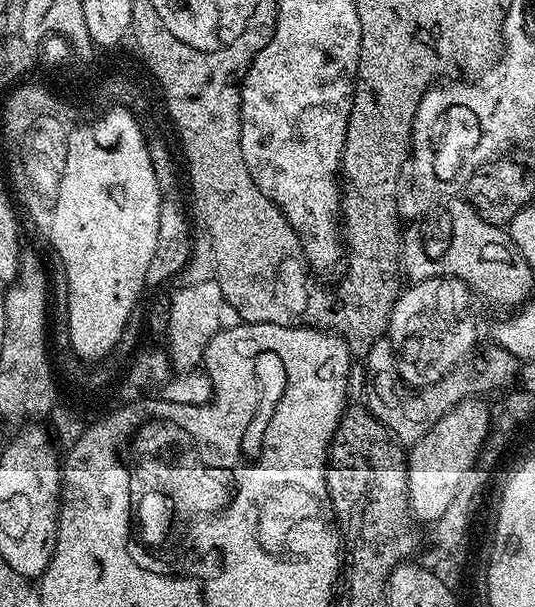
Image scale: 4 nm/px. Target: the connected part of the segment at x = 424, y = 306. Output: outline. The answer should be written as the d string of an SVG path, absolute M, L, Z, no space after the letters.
M433 277L411 283L409 287L407 292L405 289L399 295L394 309L390 311L388 343L403 384L417 390L440 382L448 370L455 368L465 356L475 351L479 343L478 324L470 309L472 293L464 281Z

